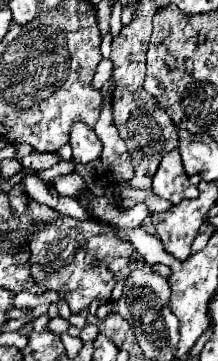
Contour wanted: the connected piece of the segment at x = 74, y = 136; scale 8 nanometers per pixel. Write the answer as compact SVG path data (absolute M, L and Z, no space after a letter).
M76 122L72 126L70 146L74 150L72 160L76 164L88 164L92 160L98 160L100 154L102 154L102 142L94 134L94 130L88 128L86 124L80 124L80 122Z

